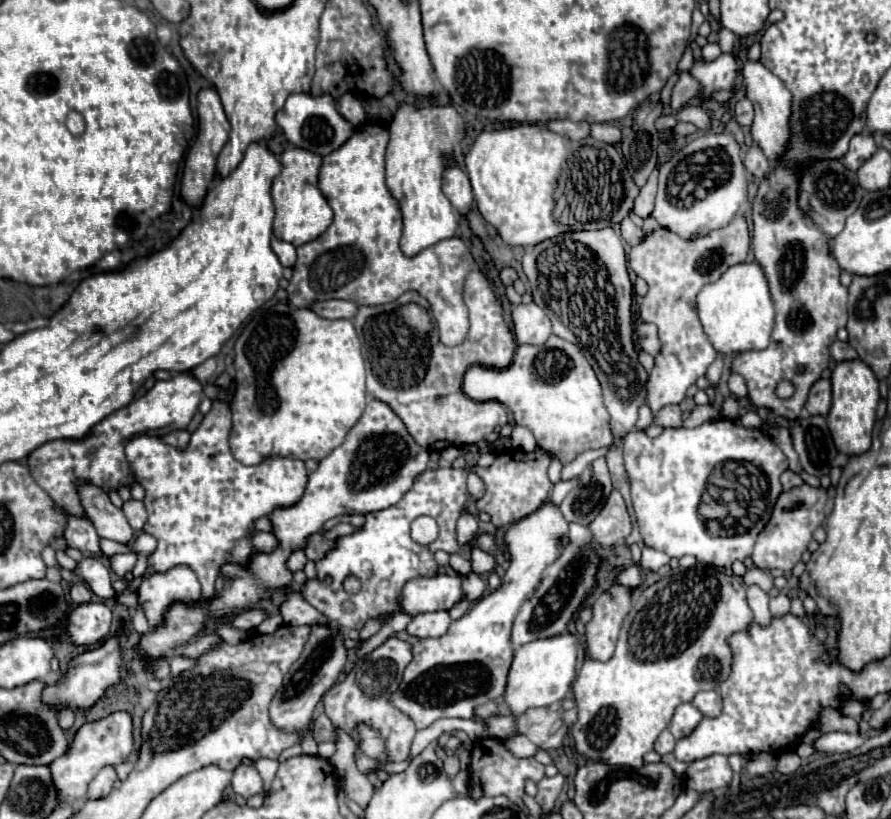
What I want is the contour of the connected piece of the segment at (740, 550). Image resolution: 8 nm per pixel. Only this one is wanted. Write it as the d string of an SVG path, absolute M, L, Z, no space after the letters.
M731 419L707 421L695 429L665 429L659 437L651 439L643 431L631 431L623 437L623 459L631 483L631 501L639 525L639 533L647 547L665 551L669 557L681 559L683 555L697 557L699 563L713 567L731 567L733 561L743 561L753 553L759 531L765 527L769 511L761 515L753 527L743 535L715 537L699 515L701 495L707 479L717 463L723 461L749 461L763 469L769 479L771 493L781 489L781 473L789 469L785 453L773 443L763 429L747 429Z

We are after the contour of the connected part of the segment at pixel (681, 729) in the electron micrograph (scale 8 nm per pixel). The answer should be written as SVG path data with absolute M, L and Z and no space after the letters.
M681 703L677 709L675 709L675 715L669 723L669 731L673 733L675 739L681 739L681 737L687 737L695 725L699 725L699 721L703 719L701 711L697 707L693 707L691 703Z

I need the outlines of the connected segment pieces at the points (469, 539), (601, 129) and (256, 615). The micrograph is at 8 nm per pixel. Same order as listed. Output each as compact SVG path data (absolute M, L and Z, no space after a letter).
M465 511L465 513L459 517L459 521L457 521L457 541L459 541L461 545L473 543L475 535L477 535L477 519L475 519L473 513Z
M595 123L595 125L591 125L589 135L595 137L597 141L607 141L611 145L619 143L619 139L621 139L621 131L613 123Z
M245 611L231 621L231 627L239 631L253 631L265 617L267 617L265 611Z

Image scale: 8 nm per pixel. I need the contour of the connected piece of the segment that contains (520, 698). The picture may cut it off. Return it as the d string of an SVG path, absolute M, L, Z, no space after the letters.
M563 633L559 637L543 641L531 641L515 649L513 665L503 695L503 701L509 707L511 715L517 719L529 709L549 707L557 701L563 701L575 677L575 659L577 659L577 647L575 647L575 637L571 633Z

